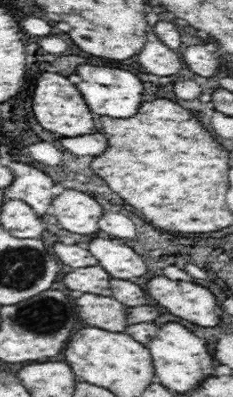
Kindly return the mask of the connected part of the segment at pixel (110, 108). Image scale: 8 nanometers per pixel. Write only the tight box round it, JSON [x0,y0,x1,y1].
[77,65,143,117]

